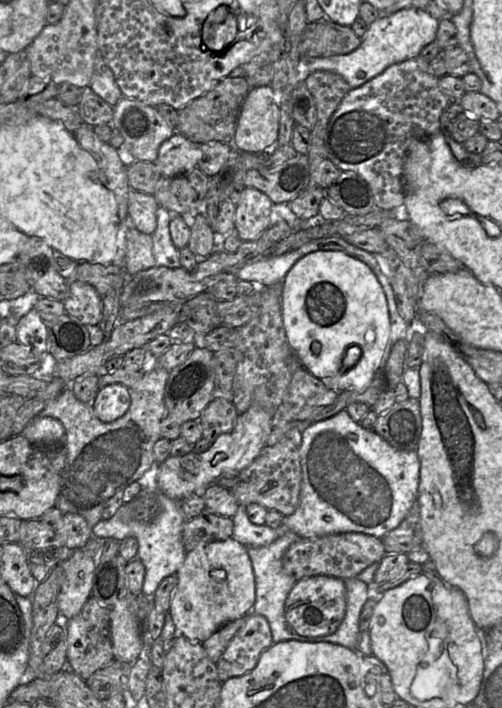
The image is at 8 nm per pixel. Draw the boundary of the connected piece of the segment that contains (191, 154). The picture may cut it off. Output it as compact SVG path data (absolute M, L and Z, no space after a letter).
M176 131L159 147L154 163L160 175L164 178L173 178L185 175L196 168L202 158L199 145Z

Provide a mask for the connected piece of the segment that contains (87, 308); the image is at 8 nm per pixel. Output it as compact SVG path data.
M78 280L69 281L69 290L62 301L66 313L85 326L98 325L102 318L102 296L90 284Z

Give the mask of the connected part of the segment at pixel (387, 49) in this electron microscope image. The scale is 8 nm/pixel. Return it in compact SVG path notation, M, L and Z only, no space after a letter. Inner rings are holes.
M404 8L378 18L368 28L360 46L350 54L331 57L300 57L296 70L299 81L315 71L329 71L344 78L351 89L358 88L393 64L419 56L421 50L435 41L439 20L418 8Z

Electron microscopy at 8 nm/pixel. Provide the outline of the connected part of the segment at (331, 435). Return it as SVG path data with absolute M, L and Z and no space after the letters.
M344 409L337 414L315 421L301 433L299 445L302 469L302 487L297 509L284 517L278 528L253 524L247 514L246 506L239 505L232 517L232 538L246 547L264 547L288 532L300 538L320 537L334 533L355 532L379 539L395 529L405 519L417 501L420 480L420 462L416 451L401 451L391 446L373 430L363 428L355 422Z

